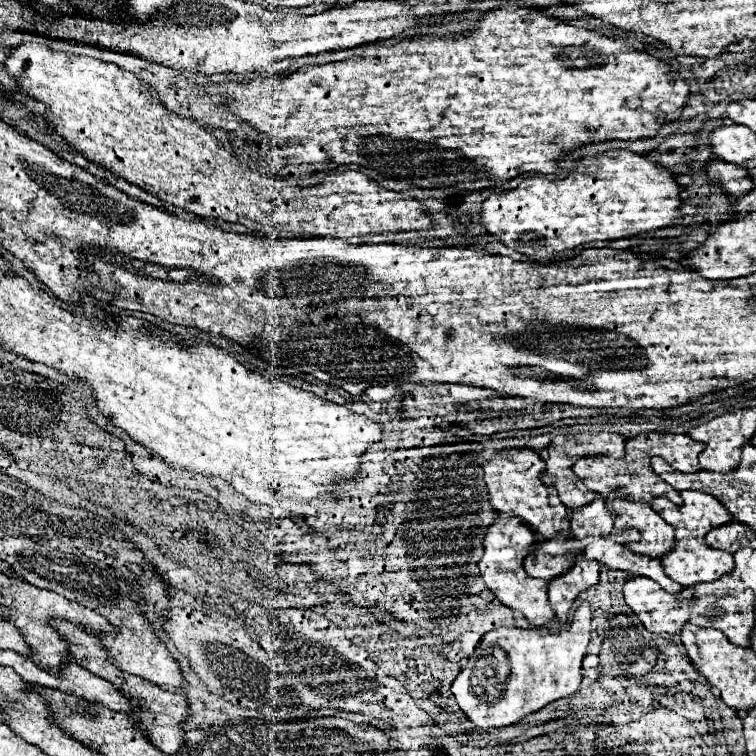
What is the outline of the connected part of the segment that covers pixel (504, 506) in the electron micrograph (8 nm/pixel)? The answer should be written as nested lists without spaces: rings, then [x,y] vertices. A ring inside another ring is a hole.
[[[510,449],[500,451],[494,459],[484,461],[484,479],[490,491],[490,503],[498,513],[506,513],[510,517],[520,517],[522,523],[530,525],[544,539],[554,539],[558,535],[572,537],[570,533],[570,517],[568,509],[560,503],[556,489],[546,487],[540,481],[540,475],[546,469],[546,463],[532,449]]]

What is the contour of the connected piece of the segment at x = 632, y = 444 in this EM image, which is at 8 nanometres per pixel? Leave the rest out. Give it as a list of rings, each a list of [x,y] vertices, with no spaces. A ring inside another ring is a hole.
[[[644,433],[626,441],[626,453],[632,461],[644,461],[652,469],[650,460],[654,455],[672,463],[682,473],[700,471],[698,455],[704,451],[704,443],[694,441],[688,435],[670,433]]]

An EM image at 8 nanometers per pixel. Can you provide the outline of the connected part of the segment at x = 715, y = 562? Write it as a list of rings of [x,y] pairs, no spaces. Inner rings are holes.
[[[682,491],[680,493],[684,499],[682,507],[676,507],[672,501],[660,497],[660,499],[652,499],[652,509],[674,527],[676,531],[676,547],[674,551],[670,551],[668,555],[662,557],[662,565],[664,571],[670,579],[682,583],[684,587],[692,587],[698,583],[710,583],[720,579],[722,575],[728,575],[734,571],[734,559],[732,555],[724,553],[724,551],[712,551],[712,547],[706,545],[704,537],[710,529],[714,527],[722,527],[726,523],[730,523],[734,517],[728,509],[724,509],[724,505],[708,495],[708,493],[696,493],[696,491]]]

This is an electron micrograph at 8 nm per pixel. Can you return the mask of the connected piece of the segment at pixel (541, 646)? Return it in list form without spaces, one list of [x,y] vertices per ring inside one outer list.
[[[582,601],[574,613],[570,629],[562,633],[516,627],[488,631],[452,683],[452,695],[464,715],[478,729],[498,729],[516,725],[548,703],[574,695],[582,681],[582,659],[590,643],[590,621],[590,605],[588,601]]]

